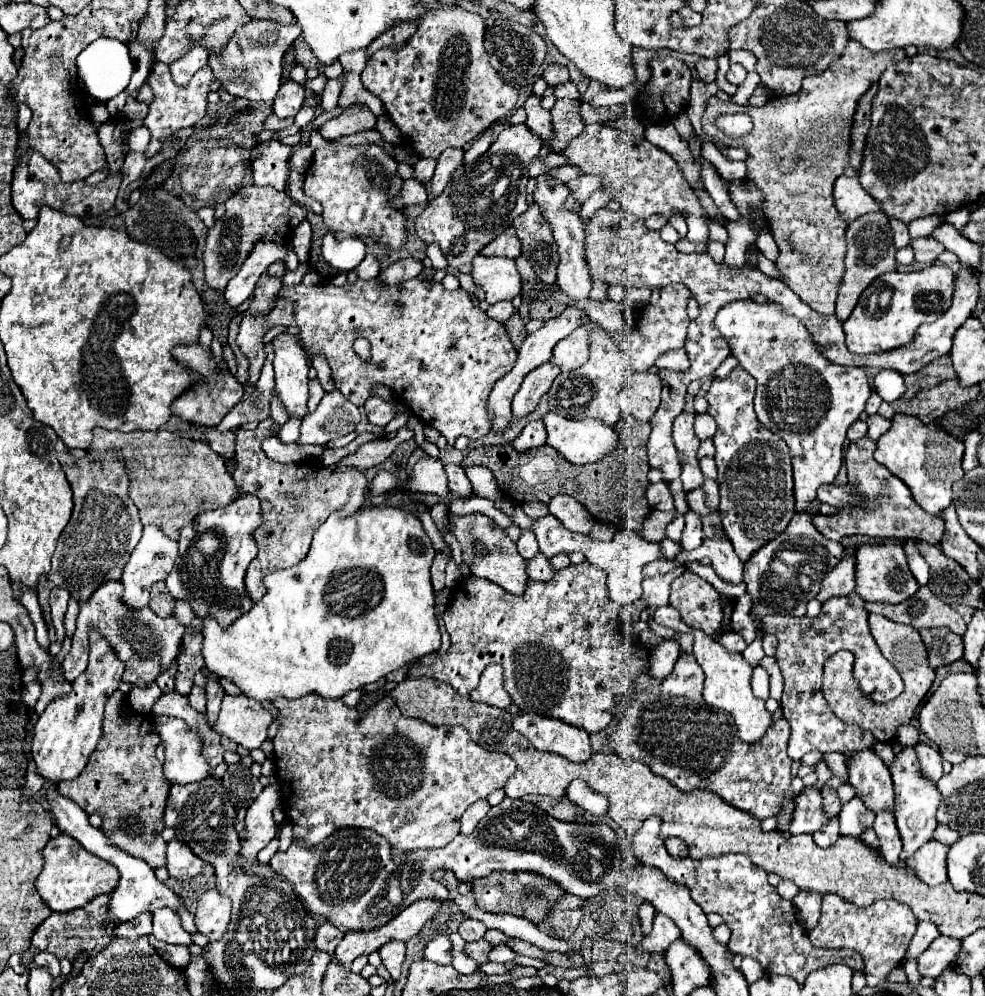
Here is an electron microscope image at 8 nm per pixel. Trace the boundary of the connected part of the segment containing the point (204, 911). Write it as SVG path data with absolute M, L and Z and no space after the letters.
M215 888L207 890L197 904L197 912L195 912L197 930L205 934L211 942L219 940L229 924L229 914L231 914L229 898L221 896Z

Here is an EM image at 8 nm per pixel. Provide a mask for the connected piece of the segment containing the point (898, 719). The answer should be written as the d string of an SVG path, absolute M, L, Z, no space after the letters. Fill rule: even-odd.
M869 614L869 628L871 628L871 634L873 634L875 642L879 644L879 650L883 652L883 656L901 674L903 684L905 684L903 694L897 696L895 700L887 702L887 704L869 702L869 698L861 692L859 684L853 678L855 656L851 652L837 652L835 656L831 656L825 662L823 694L825 694L825 700L829 702L831 710L845 724L855 724L863 730L869 730L875 736L875 740L879 740L879 742L893 742L897 728L903 726L903 724L909 724L911 718L915 716L917 706L921 704L921 700L925 698L925 694L929 692L929 688L935 680L935 670L927 664L927 650L925 650L925 646L921 642L921 636L915 628L909 628L905 624L895 624L895 622L891 622L883 616L877 616L877 614Z

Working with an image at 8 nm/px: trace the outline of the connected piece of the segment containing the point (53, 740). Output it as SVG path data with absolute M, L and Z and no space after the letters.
M91 632L89 640L91 640L91 652L87 670L75 678L69 696L53 700L39 716L39 722L35 724L31 754L37 764L37 774L55 784L63 780L73 780L85 768L91 752L95 750L101 738L101 720L105 702L119 688L119 680L125 668L121 662L117 662L115 652L111 652L111 648L107 646L107 642L99 632Z

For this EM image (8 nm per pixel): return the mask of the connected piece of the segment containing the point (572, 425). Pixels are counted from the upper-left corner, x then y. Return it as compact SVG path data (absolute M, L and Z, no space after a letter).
M549 412L543 416L543 422L547 428L547 444L551 448L555 448L567 462L573 462L573 464L597 462L597 460L605 458L607 454L611 454L613 448L617 446L617 432L613 430L613 426L607 426L597 418L569 420L569 418L561 418L561 416Z

